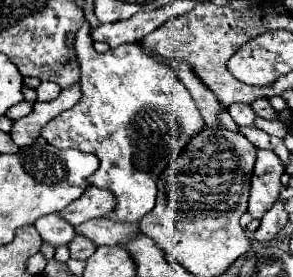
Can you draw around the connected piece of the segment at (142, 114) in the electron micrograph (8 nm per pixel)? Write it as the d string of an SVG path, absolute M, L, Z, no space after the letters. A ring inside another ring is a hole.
M85 19L75 37L83 97L75 107L49 121L41 137L57 149L71 147L97 155L101 165L87 181L115 193L117 207L109 215L111 219L137 223L155 205L159 175L183 153L191 137L197 135L205 123L189 91L171 67L145 55L139 43L125 43L107 53L97 53L91 45L89 30ZM175 121L181 121L181 129L173 131L171 123Z

